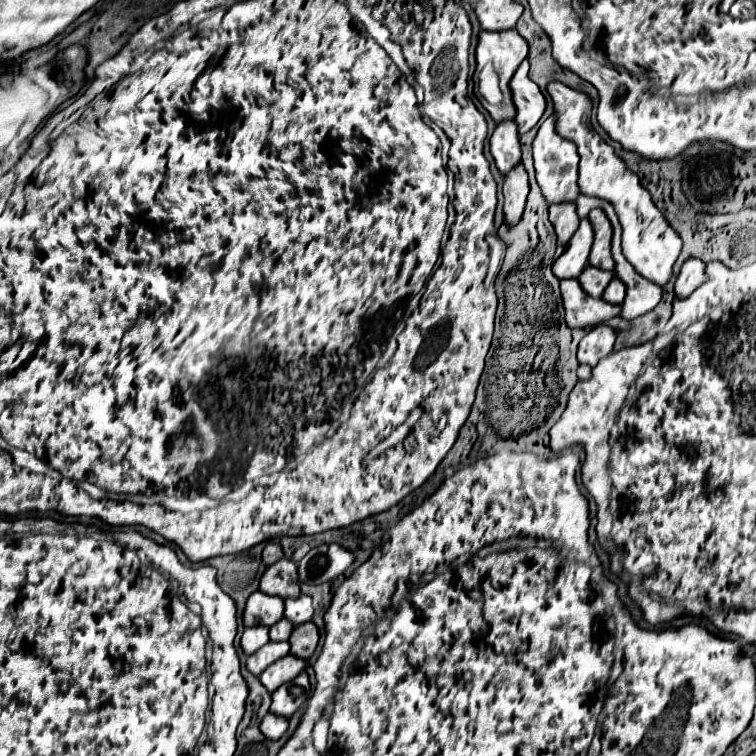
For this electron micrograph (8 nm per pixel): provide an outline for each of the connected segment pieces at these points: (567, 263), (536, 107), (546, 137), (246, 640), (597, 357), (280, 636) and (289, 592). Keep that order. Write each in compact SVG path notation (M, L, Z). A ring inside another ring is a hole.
M586 218L580 220L578 230L568 240L564 252L552 264L552 272L554 272L554 276L558 280L578 278L580 276L580 272L588 264L588 254L590 254L590 248L592 248L592 238L594 238L594 232L592 232L590 222Z
M524 60L512 82L510 82L510 88L512 88L512 98L514 98L514 104L516 104L516 126L518 126L518 134L526 134L530 128L534 128L538 124L538 120L542 118L544 110L546 110L546 100L540 92L540 88L528 78L528 60Z
M552 114L548 120L544 120L544 124L538 130L538 136L534 140L534 168L536 168L536 180L538 186L542 188L544 198L548 200L548 204L556 204L556 202L574 202L578 198L578 152L576 146L566 140L560 138L560 134L556 132L556 116Z
M254 626L254 628L246 628L242 638L240 638L240 646L244 650L244 654L254 654L258 648L262 648L268 642L268 628L266 626Z
M598 324L592 328L578 344L578 362L596 366L602 358L606 358L612 352L616 340L616 332L610 326Z
M282 618L278 624L270 626L270 642L282 642L282 640L288 640L290 634L292 634L292 628L294 628L294 626L292 626L286 618Z
M282 558L272 566L268 566L260 580L260 592L270 596L280 596L280 598L300 596L296 564L288 558Z

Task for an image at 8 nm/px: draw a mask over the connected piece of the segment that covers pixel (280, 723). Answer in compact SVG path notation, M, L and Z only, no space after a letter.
M268 712L260 722L260 732L270 740L278 740L286 730L288 730L288 720L284 716L276 716L272 712Z

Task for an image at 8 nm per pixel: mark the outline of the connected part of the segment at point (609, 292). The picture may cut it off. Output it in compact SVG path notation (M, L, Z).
M612 278L612 282L608 284L608 288L604 290L604 296L602 296L602 298L604 298L606 302L610 302L610 304L622 304L624 294L626 294L626 286L624 286L620 280Z

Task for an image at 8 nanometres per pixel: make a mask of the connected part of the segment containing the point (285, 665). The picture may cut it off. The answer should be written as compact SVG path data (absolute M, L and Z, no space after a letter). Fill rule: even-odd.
M288 654L280 660L276 660L274 664L270 664L262 674L260 674L260 682L264 684L264 688L268 692L274 692L278 686L282 686L284 682L296 678L296 674L300 674L304 670L306 662Z

